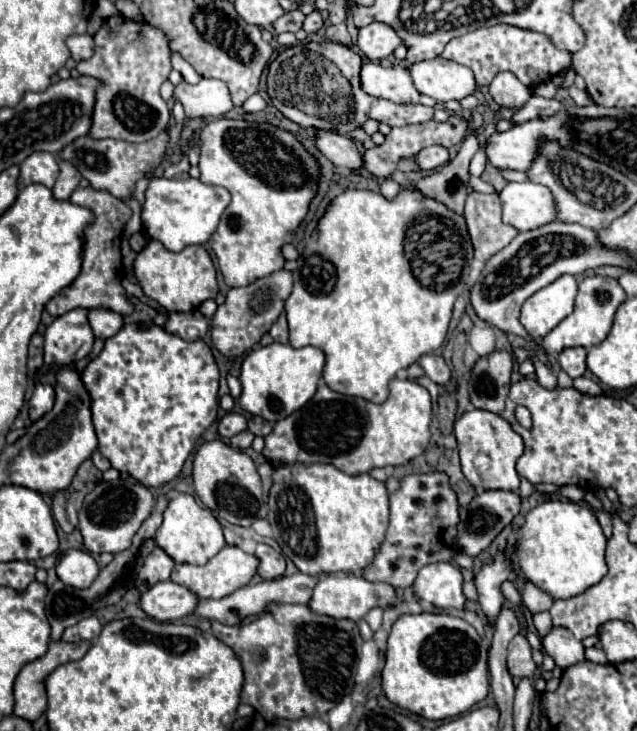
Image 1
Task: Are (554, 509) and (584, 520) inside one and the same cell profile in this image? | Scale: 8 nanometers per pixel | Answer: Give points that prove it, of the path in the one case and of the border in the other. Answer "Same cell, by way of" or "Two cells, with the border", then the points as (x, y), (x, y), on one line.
Same cell, by way of (567, 520)

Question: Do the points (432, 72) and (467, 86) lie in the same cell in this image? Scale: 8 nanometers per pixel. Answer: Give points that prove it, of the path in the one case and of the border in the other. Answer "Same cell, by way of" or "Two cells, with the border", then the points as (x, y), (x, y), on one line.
Same cell, by way of (448, 80)

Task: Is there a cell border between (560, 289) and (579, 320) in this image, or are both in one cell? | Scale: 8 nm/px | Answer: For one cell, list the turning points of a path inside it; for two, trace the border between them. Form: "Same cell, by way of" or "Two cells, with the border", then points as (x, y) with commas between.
Two cells, with the border (543, 338), (559, 322), (562, 322), (569, 314), (573, 313), (579, 278)

